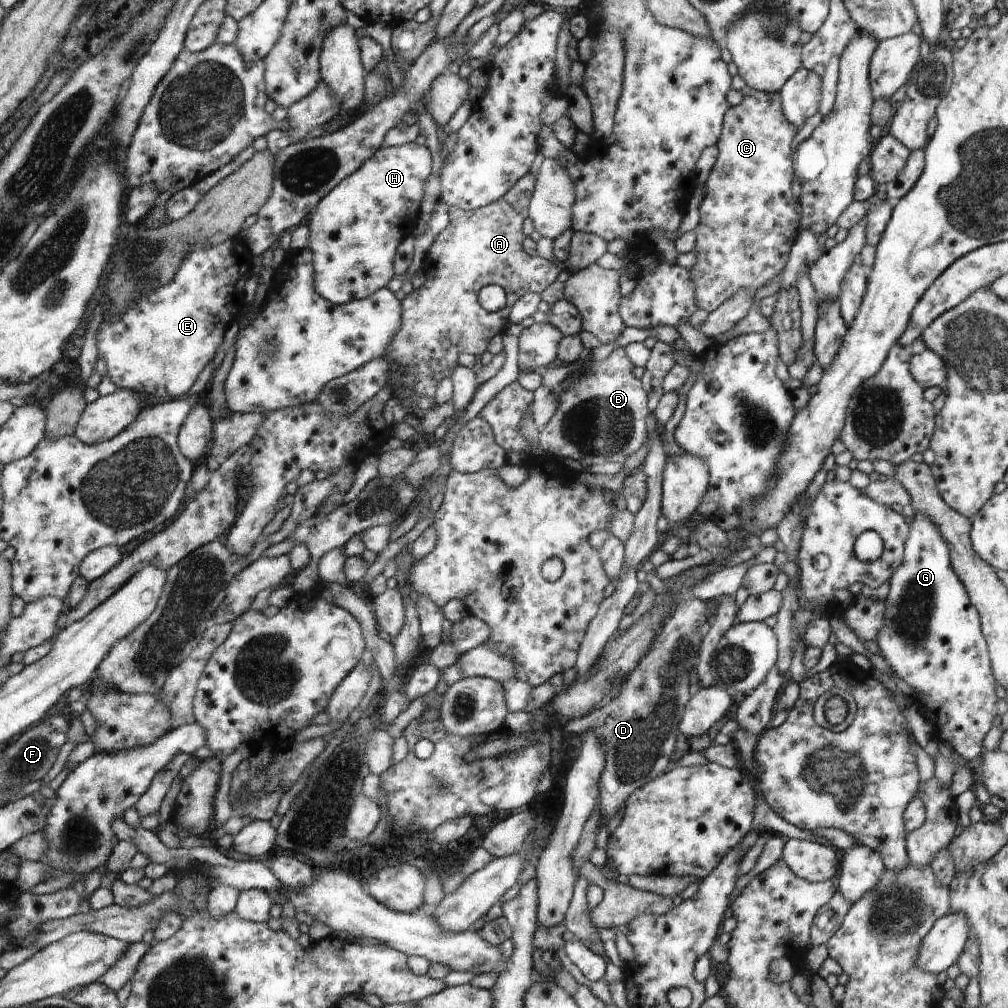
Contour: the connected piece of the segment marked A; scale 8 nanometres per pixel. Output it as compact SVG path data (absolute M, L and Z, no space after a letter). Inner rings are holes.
M526 173L504 197L480 209L465 211L447 207L449 224L434 237L422 266L426 280L401 300L402 326L388 352L381 356L389 366L392 396L399 398L412 414L421 416L435 408L437 384L450 377L459 365L457 342L476 344L470 350L474 354L478 348L484 352L492 338L504 332L512 304L526 292L540 294L556 280L560 272L556 264L550 270L548 260L532 258L522 250L522 222L535 188L535 176ZM488 284L502 286L506 294L506 305L495 312L486 311L478 302L479 290ZM440 334L447 338L450 348L440 346Z

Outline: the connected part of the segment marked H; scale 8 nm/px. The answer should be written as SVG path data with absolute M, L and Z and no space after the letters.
M412 143L399 147L382 147L364 162L356 173L346 177L317 206L310 218L308 248L313 252L316 289L326 300L346 304L369 297L386 288L394 275L394 256L400 240L412 232L417 223L424 183L432 170L432 156L427 148Z

